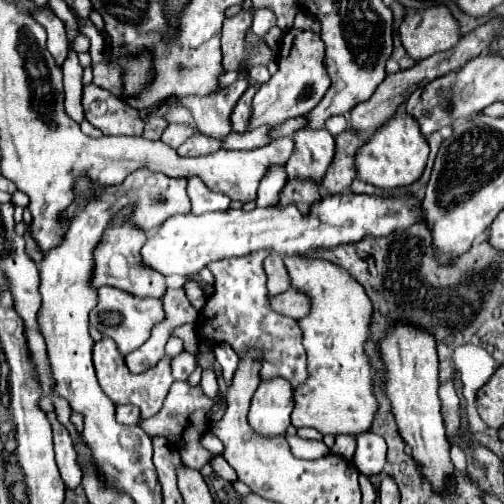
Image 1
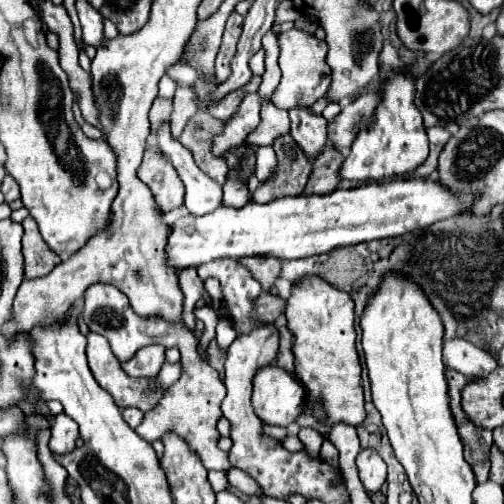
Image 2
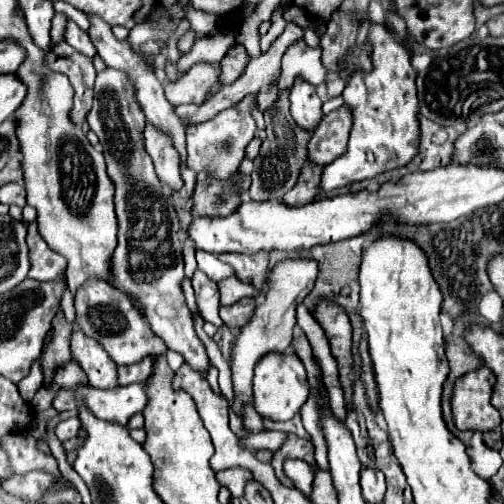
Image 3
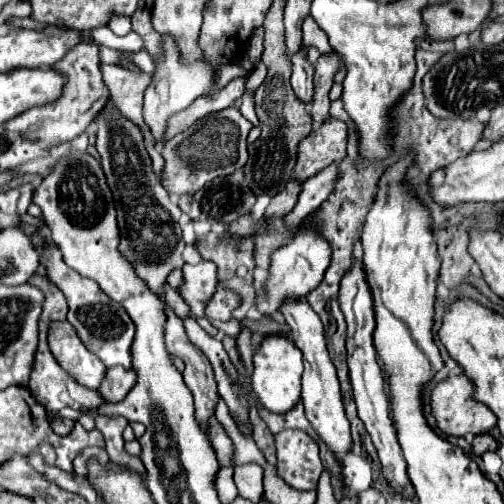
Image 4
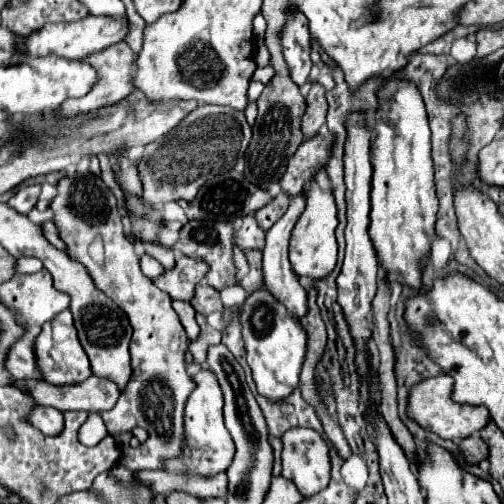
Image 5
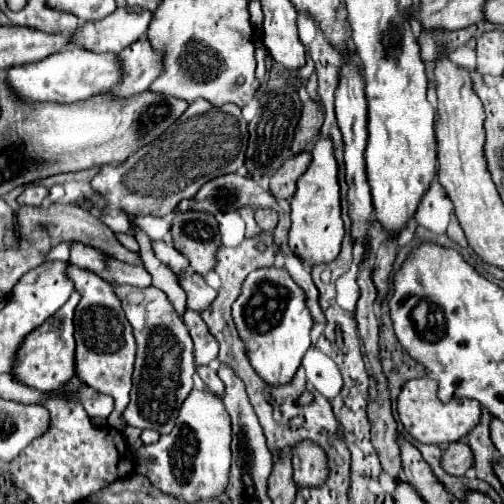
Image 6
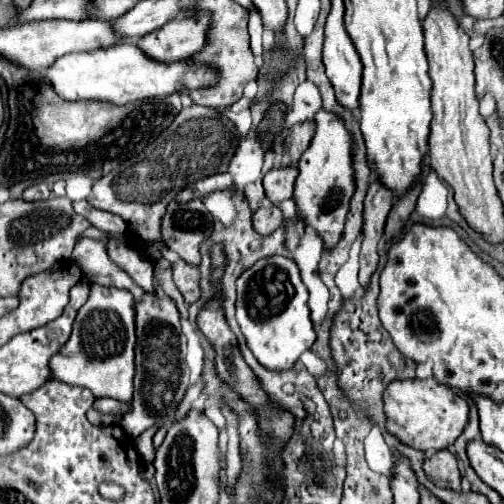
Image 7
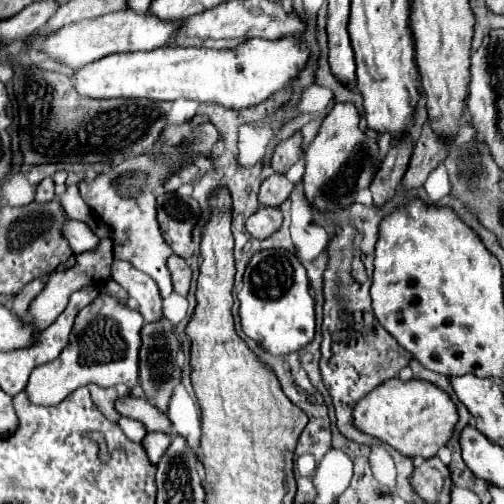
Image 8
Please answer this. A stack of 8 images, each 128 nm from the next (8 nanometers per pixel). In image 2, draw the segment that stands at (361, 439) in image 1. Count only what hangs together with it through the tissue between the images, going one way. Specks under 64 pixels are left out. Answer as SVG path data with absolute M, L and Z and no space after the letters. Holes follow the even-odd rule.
M362 450L356 458L360 482L366 492L378 492L386 482L386 464L374 450Z

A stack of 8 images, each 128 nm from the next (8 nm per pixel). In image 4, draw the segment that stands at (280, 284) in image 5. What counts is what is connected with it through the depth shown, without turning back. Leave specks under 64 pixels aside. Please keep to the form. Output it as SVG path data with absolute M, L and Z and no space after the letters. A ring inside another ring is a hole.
M332 164L302 184L302 194L298 196L296 206L284 218L288 230L296 228L310 212L314 212L326 200L326 196L334 188L336 178L338 178L338 164ZM292 300L288 304L280 306L280 312L284 320L290 326L290 338L294 344L302 350L304 354L304 376L302 376L302 402L306 408L306 416L310 424L316 428L320 438L326 442L328 450L342 460L344 452L352 448L352 438L350 438L350 422L344 414L342 406L342 396L340 396L340 384L336 376L336 368L328 356L326 350L326 340L324 340L324 326L318 318L318 314L312 310L312 306L304 300Z

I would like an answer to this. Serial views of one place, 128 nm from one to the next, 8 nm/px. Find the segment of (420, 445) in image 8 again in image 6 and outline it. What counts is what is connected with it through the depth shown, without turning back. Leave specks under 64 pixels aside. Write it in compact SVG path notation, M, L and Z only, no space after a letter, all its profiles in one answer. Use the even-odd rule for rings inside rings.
M416 378L400 388L398 396L398 418L404 424L406 432L422 444L446 444L458 442L464 438L480 420L480 404L476 400L460 400L452 398L442 402L438 396L438 384L434 378Z

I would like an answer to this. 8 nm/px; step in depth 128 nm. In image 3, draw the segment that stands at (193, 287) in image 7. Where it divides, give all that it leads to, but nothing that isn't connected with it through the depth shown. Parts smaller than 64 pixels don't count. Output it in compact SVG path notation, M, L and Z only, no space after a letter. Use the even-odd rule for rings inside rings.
M242 298L232 306L220 306L220 318L228 328L242 328L250 320L254 306L254 298Z

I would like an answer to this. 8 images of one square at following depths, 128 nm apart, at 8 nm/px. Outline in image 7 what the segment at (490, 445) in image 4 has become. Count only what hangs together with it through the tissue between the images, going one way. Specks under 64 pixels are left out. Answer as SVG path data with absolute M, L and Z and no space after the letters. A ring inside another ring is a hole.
M448 450L434 452L428 456L422 464L426 476L440 488L450 488L450 490L460 490L460 470L458 470L458 460L454 454Z

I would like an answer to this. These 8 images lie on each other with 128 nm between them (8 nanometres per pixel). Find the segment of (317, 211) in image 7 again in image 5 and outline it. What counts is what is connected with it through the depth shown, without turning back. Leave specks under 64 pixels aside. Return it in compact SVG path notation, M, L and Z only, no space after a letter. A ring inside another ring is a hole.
M316 180L308 184L304 196L306 196L306 208L300 214L290 236L290 262L298 276L310 276L312 280L320 280L328 276L336 266L336 254L338 254L338 244L334 236L338 226L336 202L334 194L330 190L322 190Z

